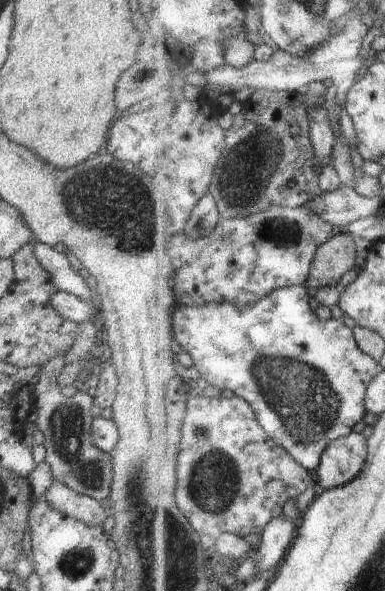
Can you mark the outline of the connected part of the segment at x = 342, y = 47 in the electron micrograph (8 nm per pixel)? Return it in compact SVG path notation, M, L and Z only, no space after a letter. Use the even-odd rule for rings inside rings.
M355 16L350 19L345 27L337 35L333 35L327 43L319 45L313 53L305 57L297 57L280 49L269 61L255 59L243 69L237 69L229 63L221 68L212 69L205 73L207 91L213 92L213 96L221 93L236 93L245 87L254 87L257 90L287 90L290 92L307 92L307 87L316 81L331 82L337 85L337 101L339 105L345 106L348 93L359 81L367 69L367 61L359 51L363 51L365 37L369 28L363 23L363 17Z

